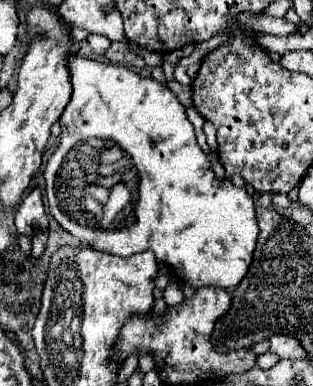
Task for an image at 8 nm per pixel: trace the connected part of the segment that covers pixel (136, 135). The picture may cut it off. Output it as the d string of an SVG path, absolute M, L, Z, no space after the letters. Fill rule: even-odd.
M78 53L66 55L66 63L74 91L70 105L60 117L60 145L48 159L44 171L46 197L52 217L70 235L82 243L86 241L98 251L118 257L154 251L158 263L172 265L174 275L186 285L220 289L236 287L252 263L252 253L258 241L254 201L248 197L244 187L236 187L228 179L216 179L178 97L168 89L166 83L160 83L152 77L140 77L122 65L102 63ZM116 183L126 183L130 201L114 217L110 229L96 229L94 223L92 227L84 225L84 189L88 185L102 185L104 189L112 189Z

